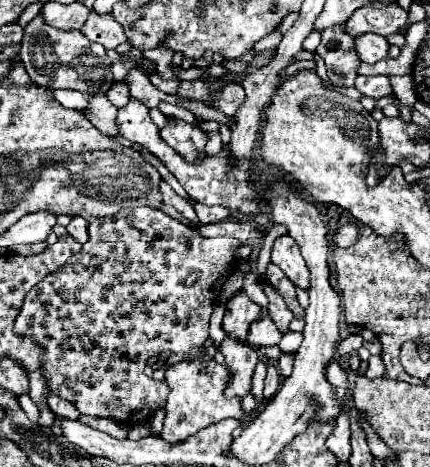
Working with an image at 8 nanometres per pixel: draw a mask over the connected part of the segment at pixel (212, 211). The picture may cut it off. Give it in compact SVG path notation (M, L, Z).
M197 203L195 205L195 211L197 211L197 217L199 217L199 223L201 225L207 225L207 223L217 223L217 221L223 221L227 219L231 213L223 213L223 209L219 205L203 205L203 203Z

